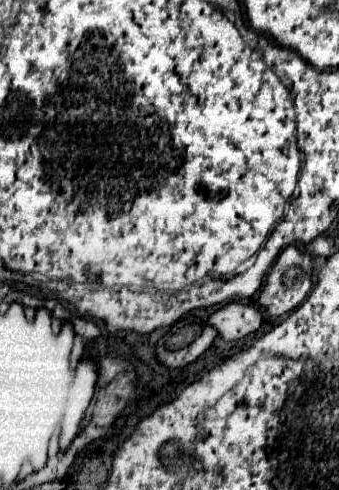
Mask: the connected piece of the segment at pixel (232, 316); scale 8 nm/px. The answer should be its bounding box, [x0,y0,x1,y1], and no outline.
[210,302,262,342]

